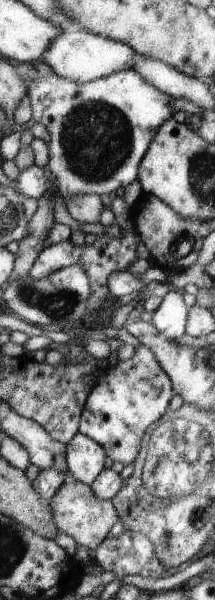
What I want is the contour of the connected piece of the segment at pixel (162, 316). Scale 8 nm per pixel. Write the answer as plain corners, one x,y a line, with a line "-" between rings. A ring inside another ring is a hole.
162,291
161,304
153,311
152,324
171,340
180,338
187,330
189,307
183,301
181,292

